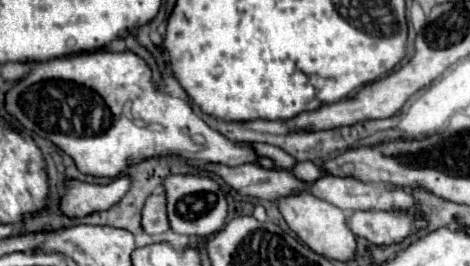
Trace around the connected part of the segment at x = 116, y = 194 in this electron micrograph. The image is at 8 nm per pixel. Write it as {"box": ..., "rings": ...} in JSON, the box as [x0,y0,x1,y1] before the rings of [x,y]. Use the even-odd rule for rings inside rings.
{"box":[58,174,130,218],"rings":[[[120,174],[108,184],[66,180],[58,208],[62,216],[68,218],[84,218],[94,212],[106,212],[124,198],[130,190],[130,182],[128,174]]]}

